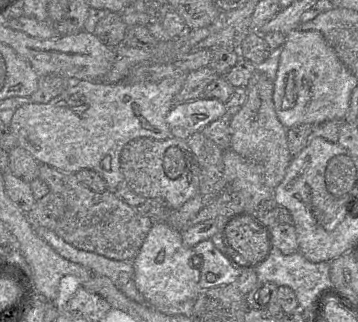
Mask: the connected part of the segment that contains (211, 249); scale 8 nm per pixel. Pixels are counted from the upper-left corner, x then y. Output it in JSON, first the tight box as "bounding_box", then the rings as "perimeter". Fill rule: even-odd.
{"bounding_box":[193,239,241,290],"perimeter":[[[211,239],[203,240],[193,247],[193,253],[201,258],[199,290],[235,284],[241,270],[234,266],[214,245]]]}

